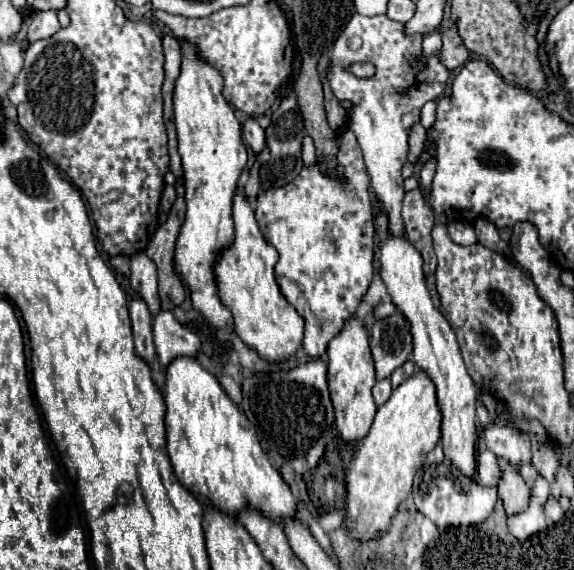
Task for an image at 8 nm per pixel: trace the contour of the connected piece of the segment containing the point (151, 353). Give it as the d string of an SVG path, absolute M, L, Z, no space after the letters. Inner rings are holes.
M133 298L129 302L129 316L133 324L133 338L135 338L135 352L147 360L149 364L157 358L153 346L153 324L151 314L143 298Z

